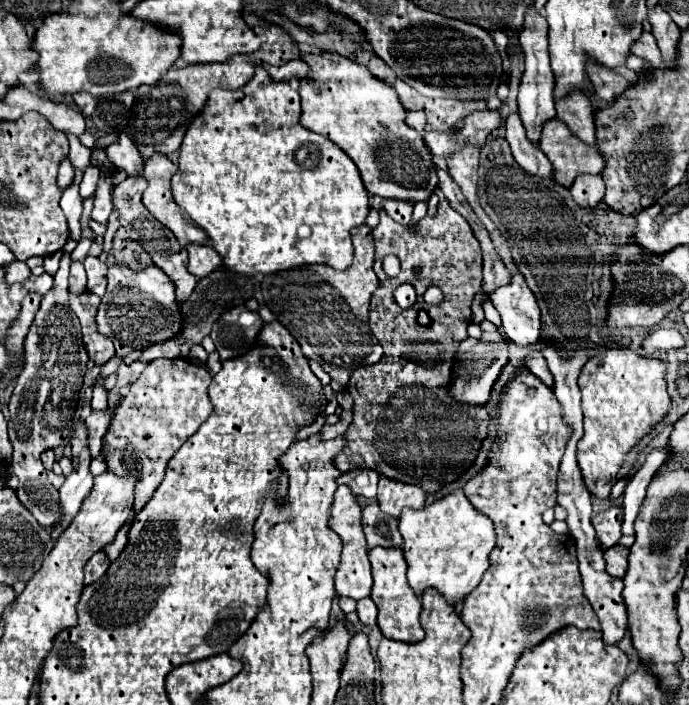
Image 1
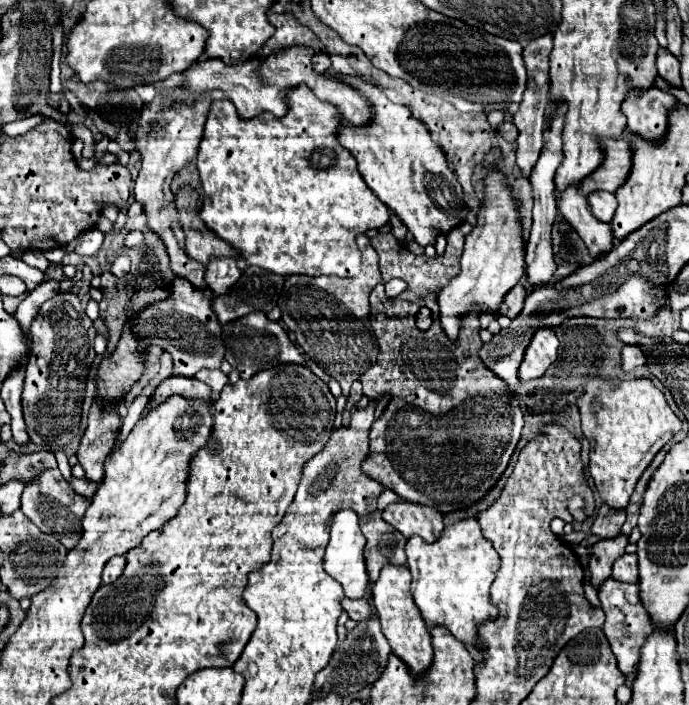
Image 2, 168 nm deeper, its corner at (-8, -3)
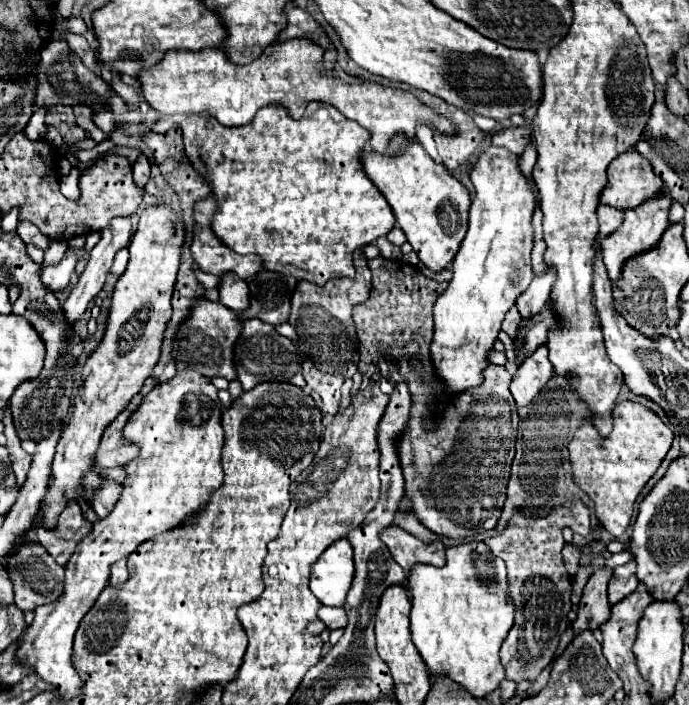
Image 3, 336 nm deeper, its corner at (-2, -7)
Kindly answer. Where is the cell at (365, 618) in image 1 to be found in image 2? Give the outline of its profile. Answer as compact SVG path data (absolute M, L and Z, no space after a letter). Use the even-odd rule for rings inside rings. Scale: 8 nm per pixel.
M343 599L343 609L349 613L349 617L353 621L365 621L373 615L373 607L369 599L361 599L361 601L351 601L351 599Z

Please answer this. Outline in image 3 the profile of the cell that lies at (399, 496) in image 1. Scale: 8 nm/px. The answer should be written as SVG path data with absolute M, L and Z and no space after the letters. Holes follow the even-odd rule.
M389 525L387 529L383 529L381 541L387 545L389 553L405 569L405 573L409 573L411 567L417 563L427 563L435 567L445 565L445 545L443 543L427 545L397 525Z

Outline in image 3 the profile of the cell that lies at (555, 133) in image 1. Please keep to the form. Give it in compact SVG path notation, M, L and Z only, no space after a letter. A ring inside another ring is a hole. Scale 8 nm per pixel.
M635 149L613 159L607 175L609 183L601 193L601 203L621 211L627 207L639 207L645 199L653 199L653 195L665 191L665 185L655 175L651 163Z

